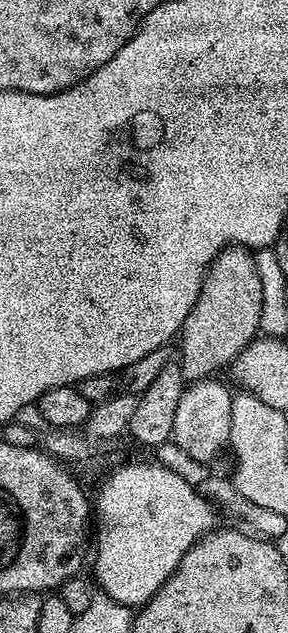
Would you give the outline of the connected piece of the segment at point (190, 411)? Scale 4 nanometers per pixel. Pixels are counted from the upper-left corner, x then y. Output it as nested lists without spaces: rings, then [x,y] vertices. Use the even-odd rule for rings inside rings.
[[[218,378],[197,379],[188,382],[181,393],[181,402],[177,405],[177,414],[173,421],[171,439],[195,463],[207,463],[218,457],[230,444],[232,388],[218,383]]]

